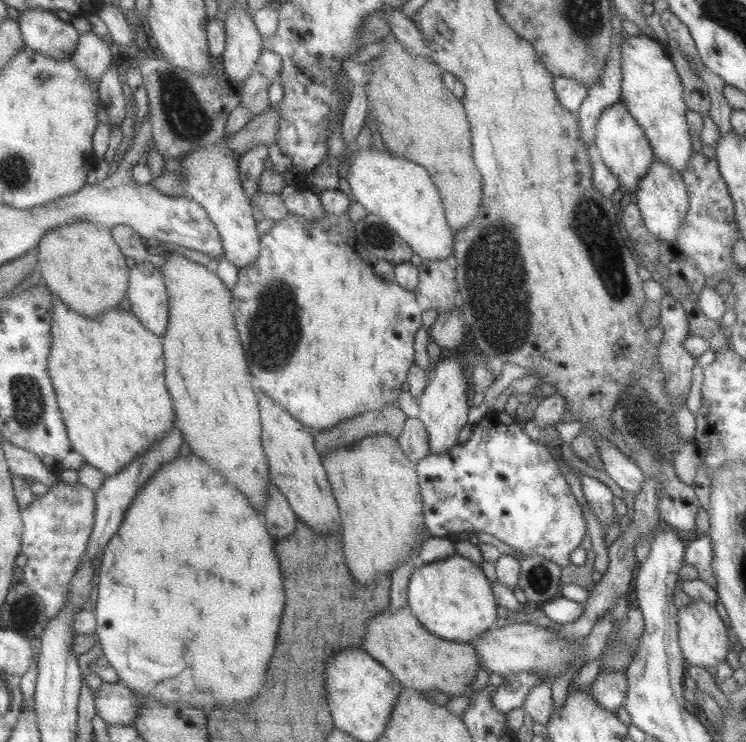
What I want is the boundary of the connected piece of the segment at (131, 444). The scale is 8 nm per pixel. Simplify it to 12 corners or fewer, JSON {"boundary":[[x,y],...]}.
{"boundary":[[53,293],[69,442],[113,475],[173,427],[162,337]]}

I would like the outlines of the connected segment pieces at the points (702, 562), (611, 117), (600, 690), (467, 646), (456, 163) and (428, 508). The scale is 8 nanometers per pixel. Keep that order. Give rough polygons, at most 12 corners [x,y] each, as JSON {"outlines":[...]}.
{"outlines":[[[708,535],[685,548],[685,565],[698,579],[715,587],[710,568],[712,546]],[[620,101],[595,123],[593,146],[625,196],[654,159]],[[601,671],[589,693],[597,705],[615,712],[627,679],[623,671]],[[408,604],[377,613],[362,649],[401,687],[451,697],[473,684],[470,643],[442,640]],[[392,37],[363,64],[386,151],[428,172],[457,232],[479,210],[462,102]],[[486,413],[416,463],[429,536],[569,565],[586,531],[545,441]]]}

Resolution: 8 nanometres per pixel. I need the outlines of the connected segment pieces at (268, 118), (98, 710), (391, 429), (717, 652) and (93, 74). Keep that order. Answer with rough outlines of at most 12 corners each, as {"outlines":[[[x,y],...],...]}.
{"outlines":[[[269,106],[230,136],[239,158],[259,144],[274,145],[277,109]],[[102,682],[95,714],[131,725],[143,700],[122,683]],[[397,405],[361,413],[314,432],[321,453],[369,435],[397,439],[405,414]],[[703,599],[678,609],[688,665],[713,670],[729,647],[723,620]],[[87,32],[78,36],[71,63],[98,80],[111,63],[110,41]]]}

